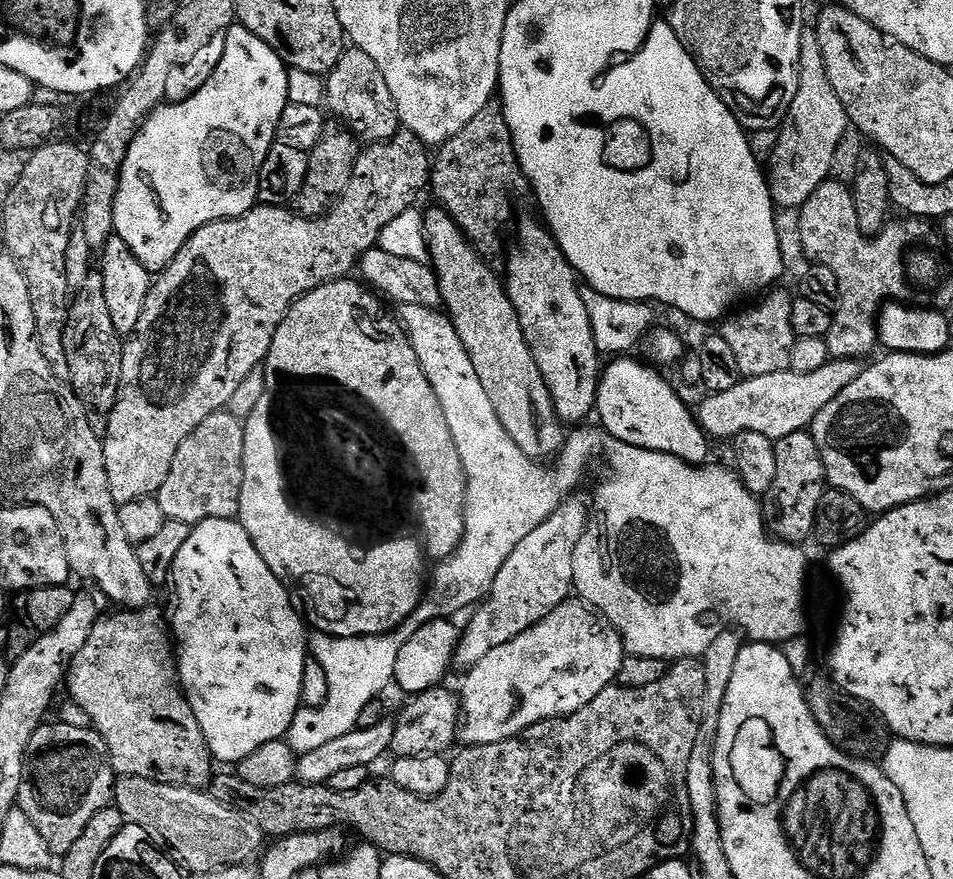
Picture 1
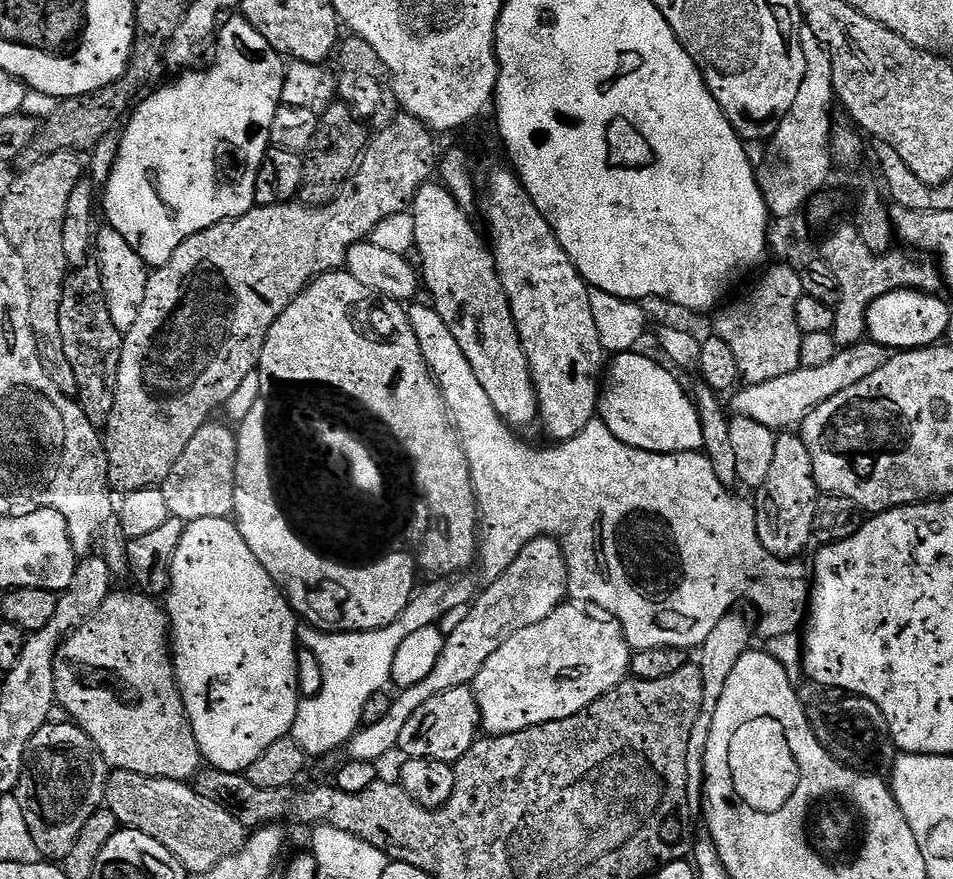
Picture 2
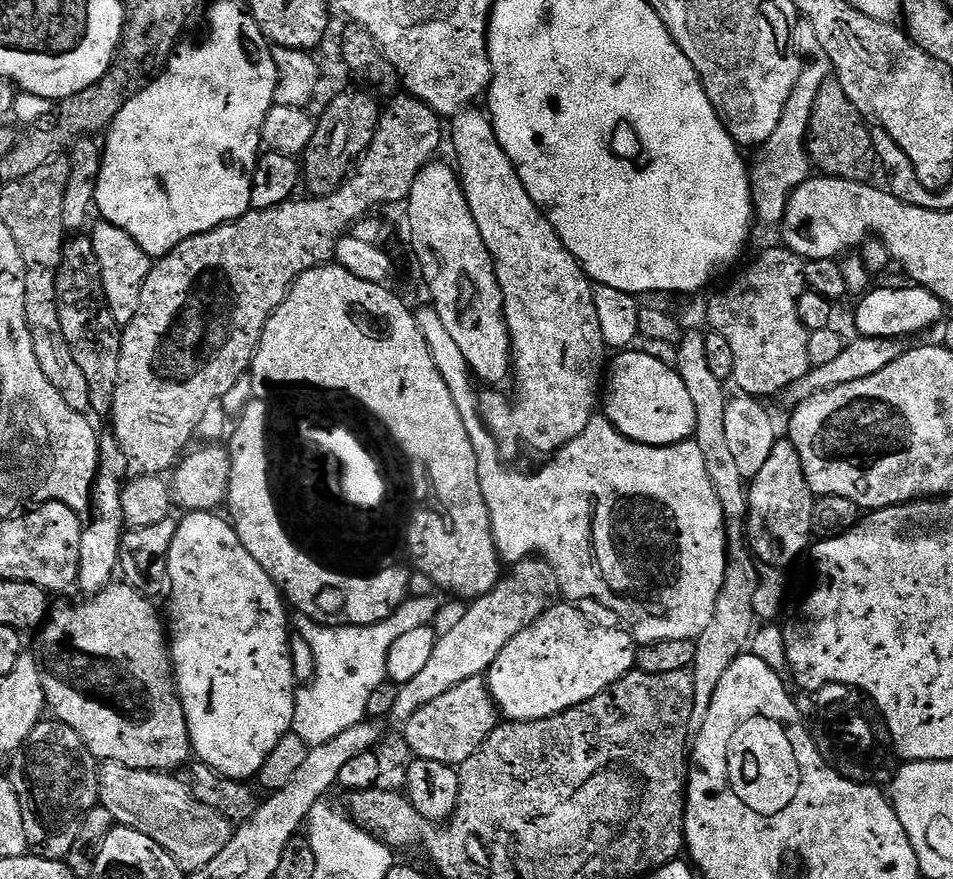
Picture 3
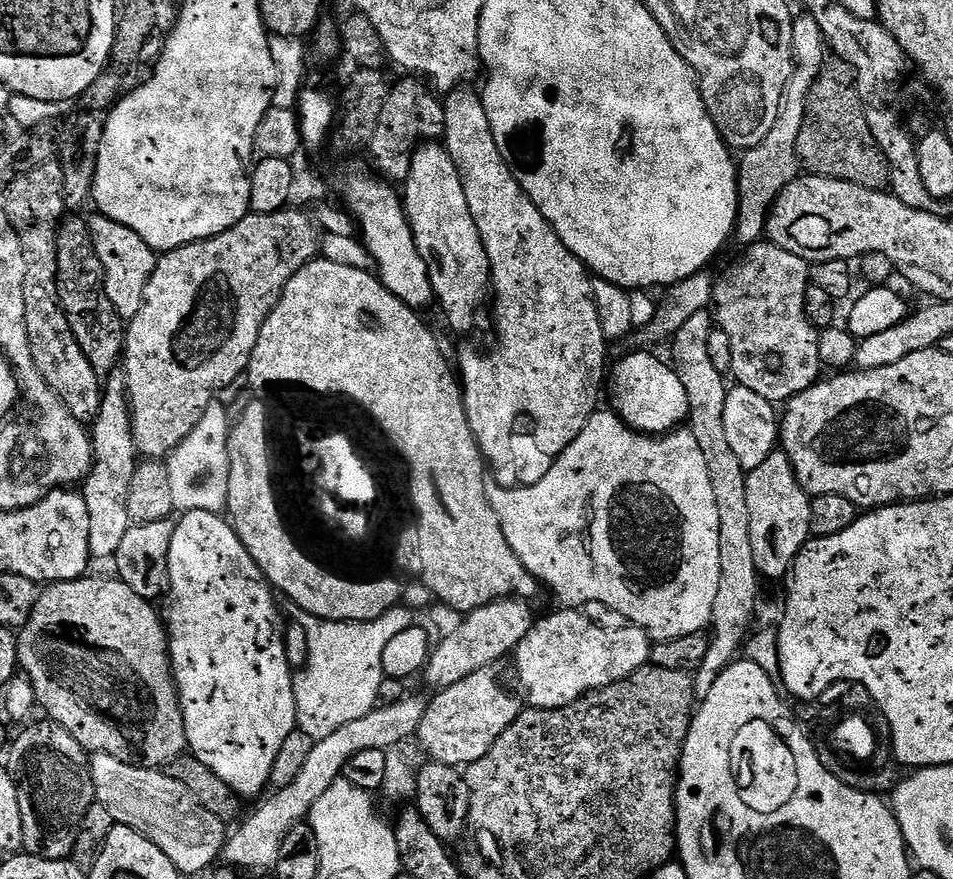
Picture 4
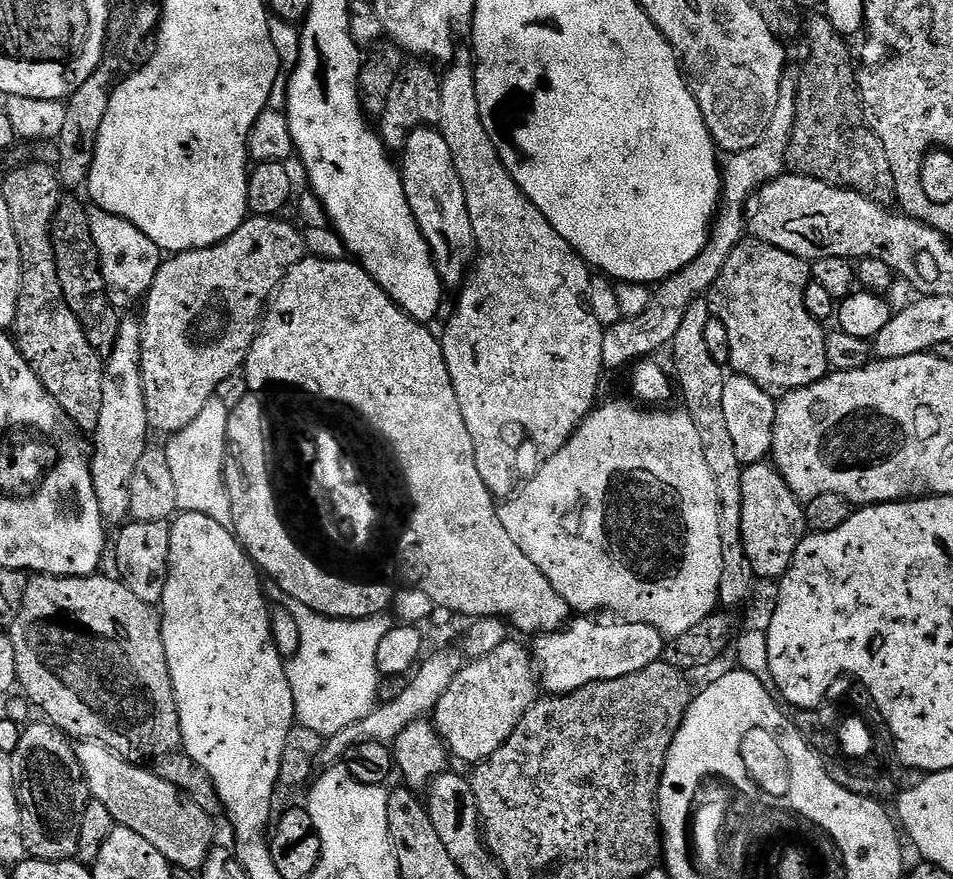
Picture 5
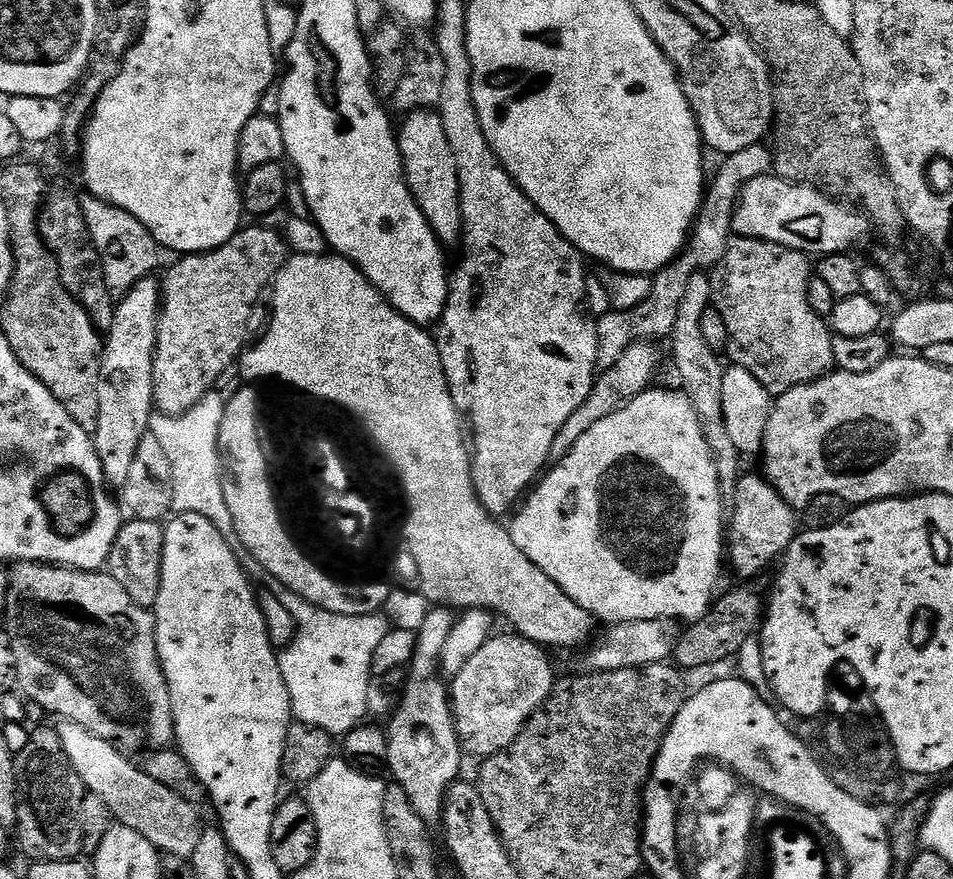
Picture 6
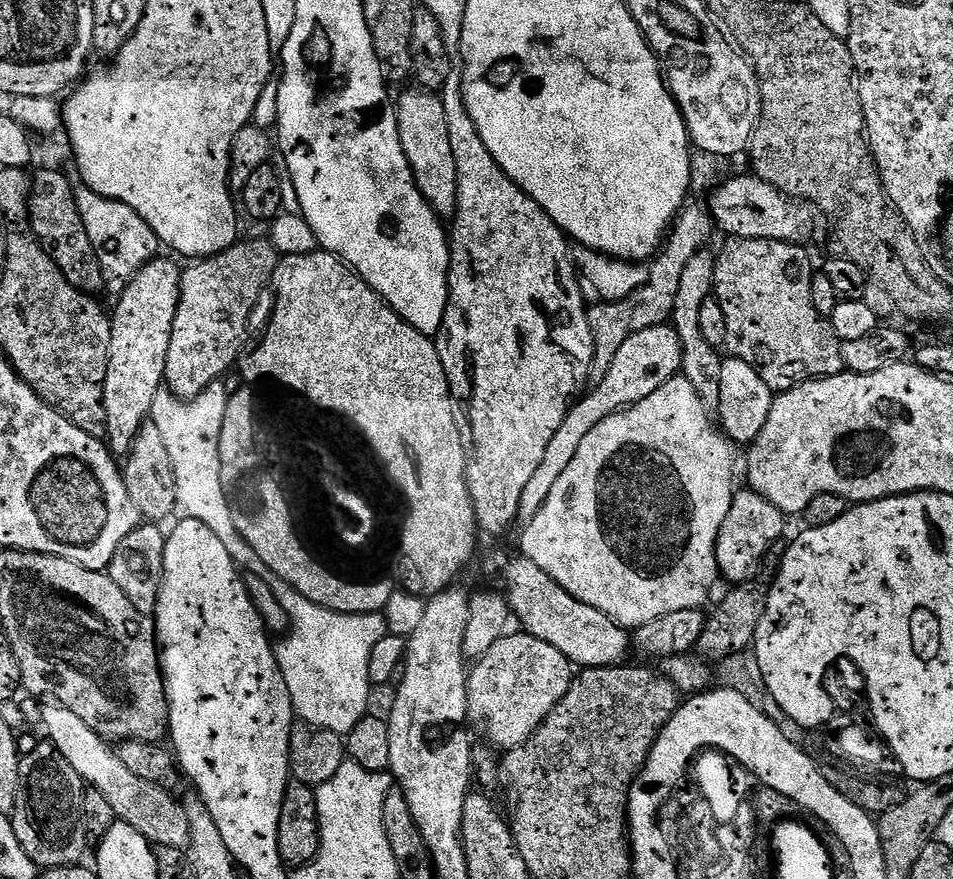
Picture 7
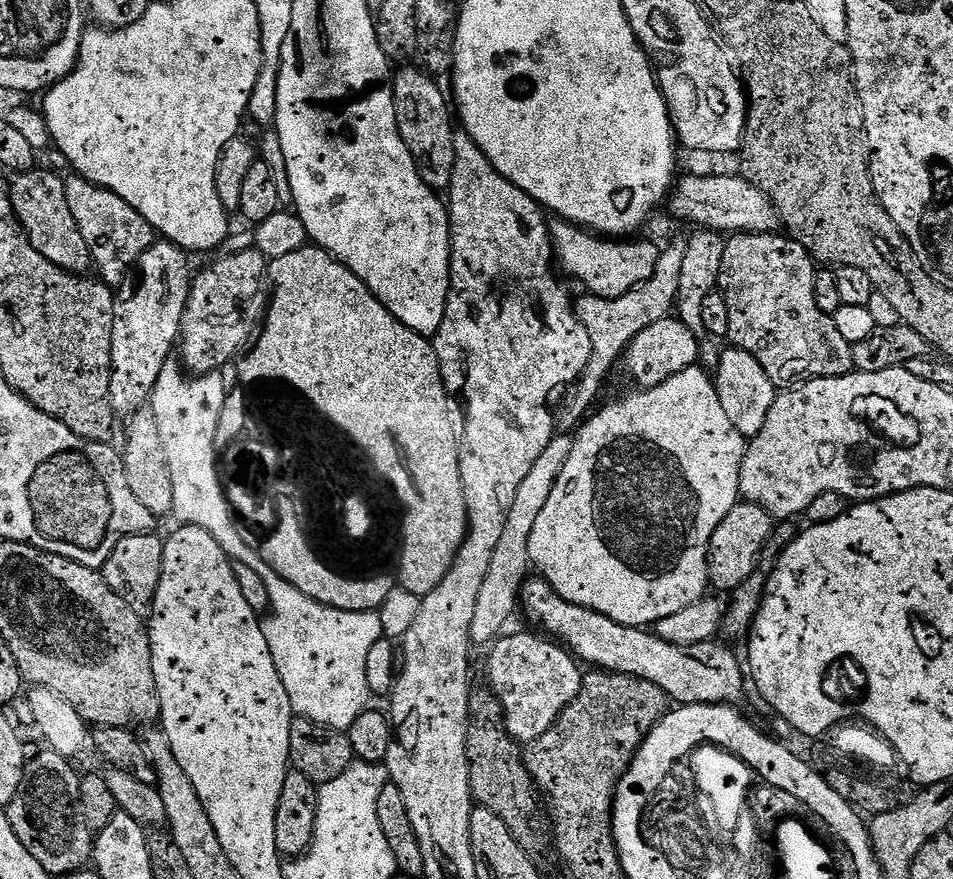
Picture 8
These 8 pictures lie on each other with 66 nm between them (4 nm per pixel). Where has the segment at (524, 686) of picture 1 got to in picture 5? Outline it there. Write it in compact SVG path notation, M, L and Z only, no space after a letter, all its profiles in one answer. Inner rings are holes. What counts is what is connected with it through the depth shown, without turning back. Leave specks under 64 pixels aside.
M576 618L558 632L545 632L535 637L530 655L545 693L565 696L595 680L626 678L646 666L657 663L664 655L666 638L654 626L612 622L595 624L592 618Z

